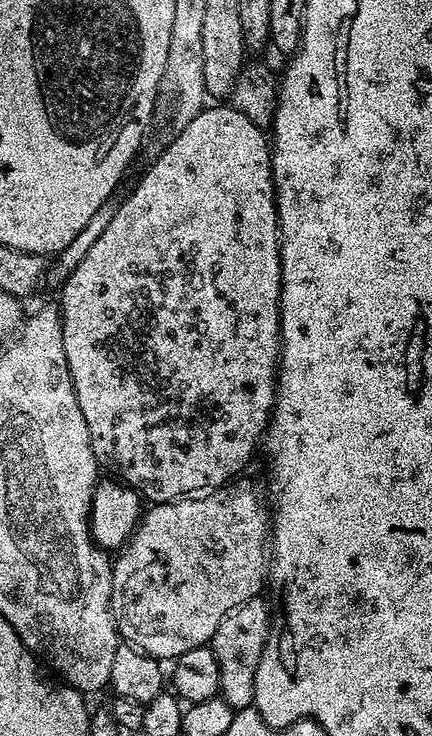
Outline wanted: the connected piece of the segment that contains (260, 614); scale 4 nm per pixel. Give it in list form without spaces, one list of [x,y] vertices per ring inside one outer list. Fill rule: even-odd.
[[[257,598],[247,600],[233,610],[212,636],[210,647],[220,667],[220,692],[225,703],[233,710],[253,707],[254,676],[262,658],[262,650],[268,641],[269,631],[268,604],[264,598]]]

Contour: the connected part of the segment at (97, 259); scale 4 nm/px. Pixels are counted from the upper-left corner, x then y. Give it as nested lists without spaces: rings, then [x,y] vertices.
[[[206,106],[179,131],[165,146],[164,153],[145,170],[144,177],[121,202],[120,208],[118,204],[110,218],[110,226],[106,226],[98,242],[86,250],[86,258],[78,262],[78,270],[70,274],[58,292],[66,366],[70,370],[78,406],[82,408],[82,418],[86,418],[86,430],[90,430],[90,446],[94,446],[97,465],[117,472],[112,474],[152,504],[170,504],[173,500],[223,488],[237,479],[235,476],[251,462],[268,431],[268,421],[276,404],[280,363],[280,220],[276,216],[269,137],[265,129],[231,106]]]

